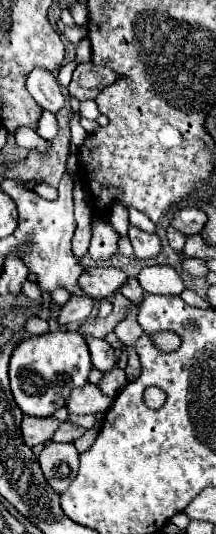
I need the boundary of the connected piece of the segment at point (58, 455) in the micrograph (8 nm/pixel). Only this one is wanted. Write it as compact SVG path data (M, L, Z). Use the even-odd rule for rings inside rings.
M49 442L39 454L39 464L49 486L61 494L77 476L79 452L73 444Z

